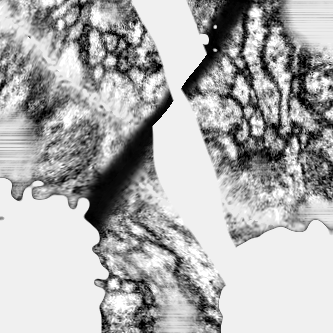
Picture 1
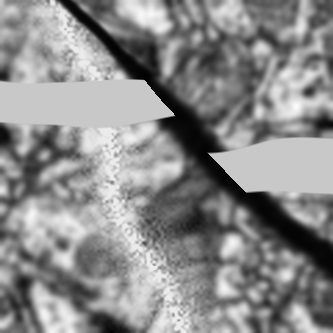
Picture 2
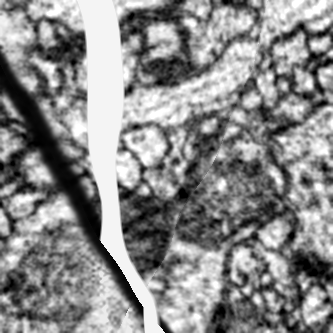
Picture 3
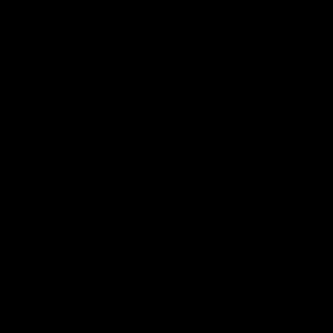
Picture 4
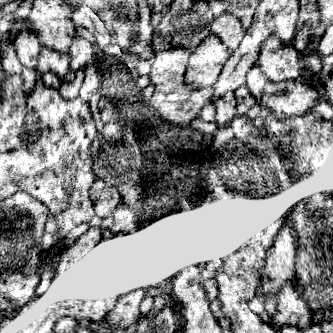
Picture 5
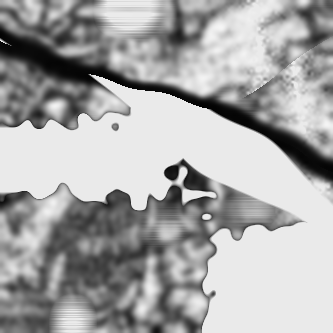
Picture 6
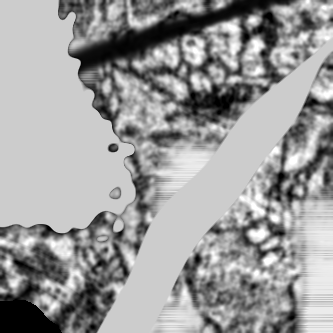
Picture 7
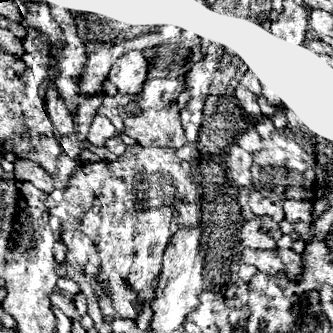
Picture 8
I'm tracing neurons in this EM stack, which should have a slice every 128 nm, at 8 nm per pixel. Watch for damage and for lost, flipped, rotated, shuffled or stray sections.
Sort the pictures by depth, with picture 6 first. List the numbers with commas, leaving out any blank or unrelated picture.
6, 3, 5, 2, 8, 7, 1

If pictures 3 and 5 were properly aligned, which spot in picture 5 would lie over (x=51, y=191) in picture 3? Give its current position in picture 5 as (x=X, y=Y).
(x=312, y=142)

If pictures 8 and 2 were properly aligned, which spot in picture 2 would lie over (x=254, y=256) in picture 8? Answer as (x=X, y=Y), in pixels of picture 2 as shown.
(x=223, y=293)

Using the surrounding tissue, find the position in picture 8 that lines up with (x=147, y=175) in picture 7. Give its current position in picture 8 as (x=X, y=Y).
(x=173, y=231)

